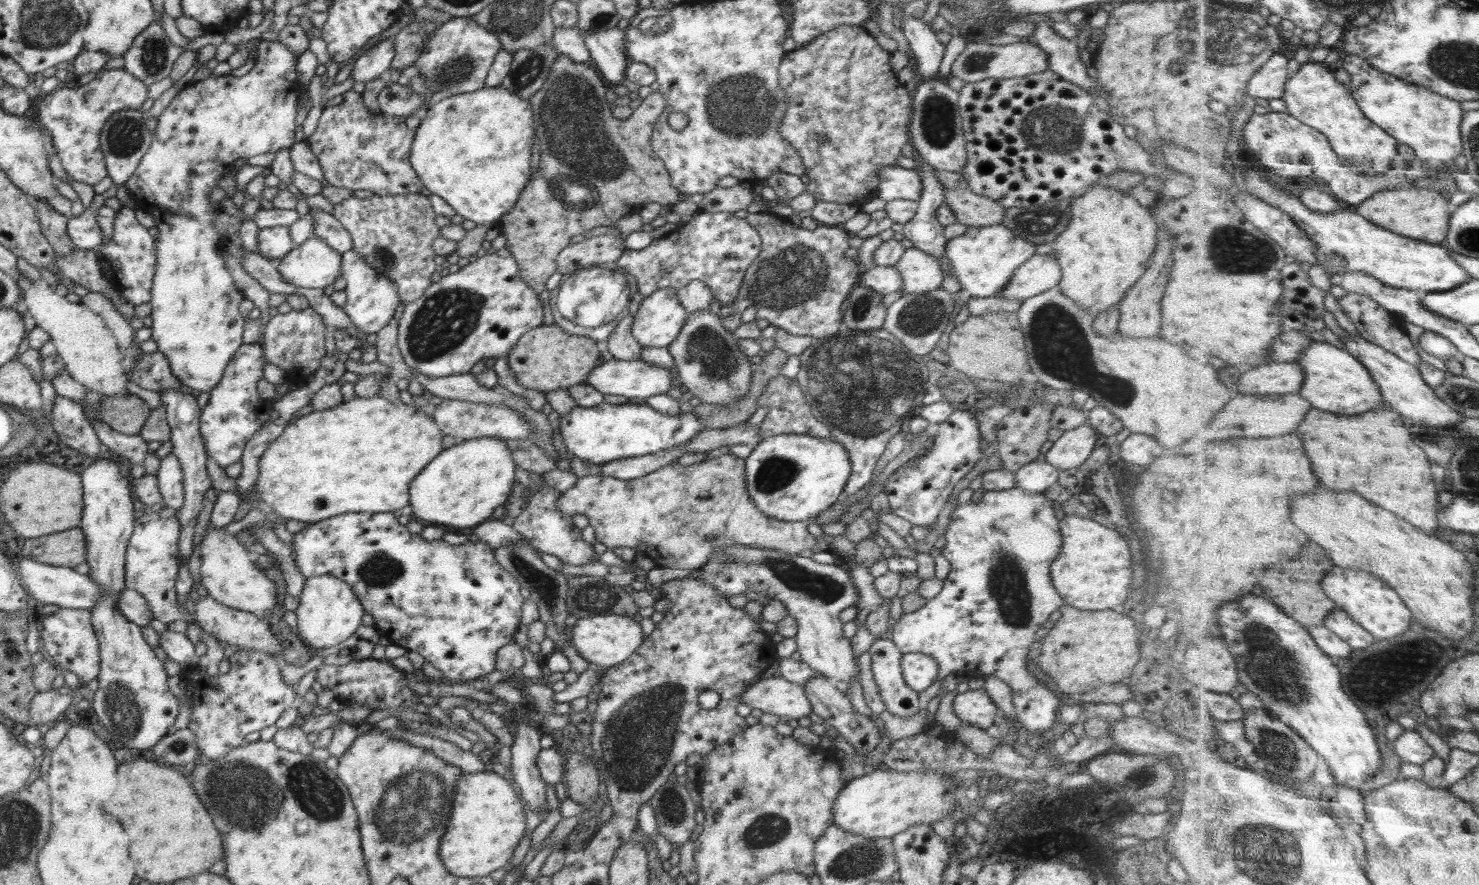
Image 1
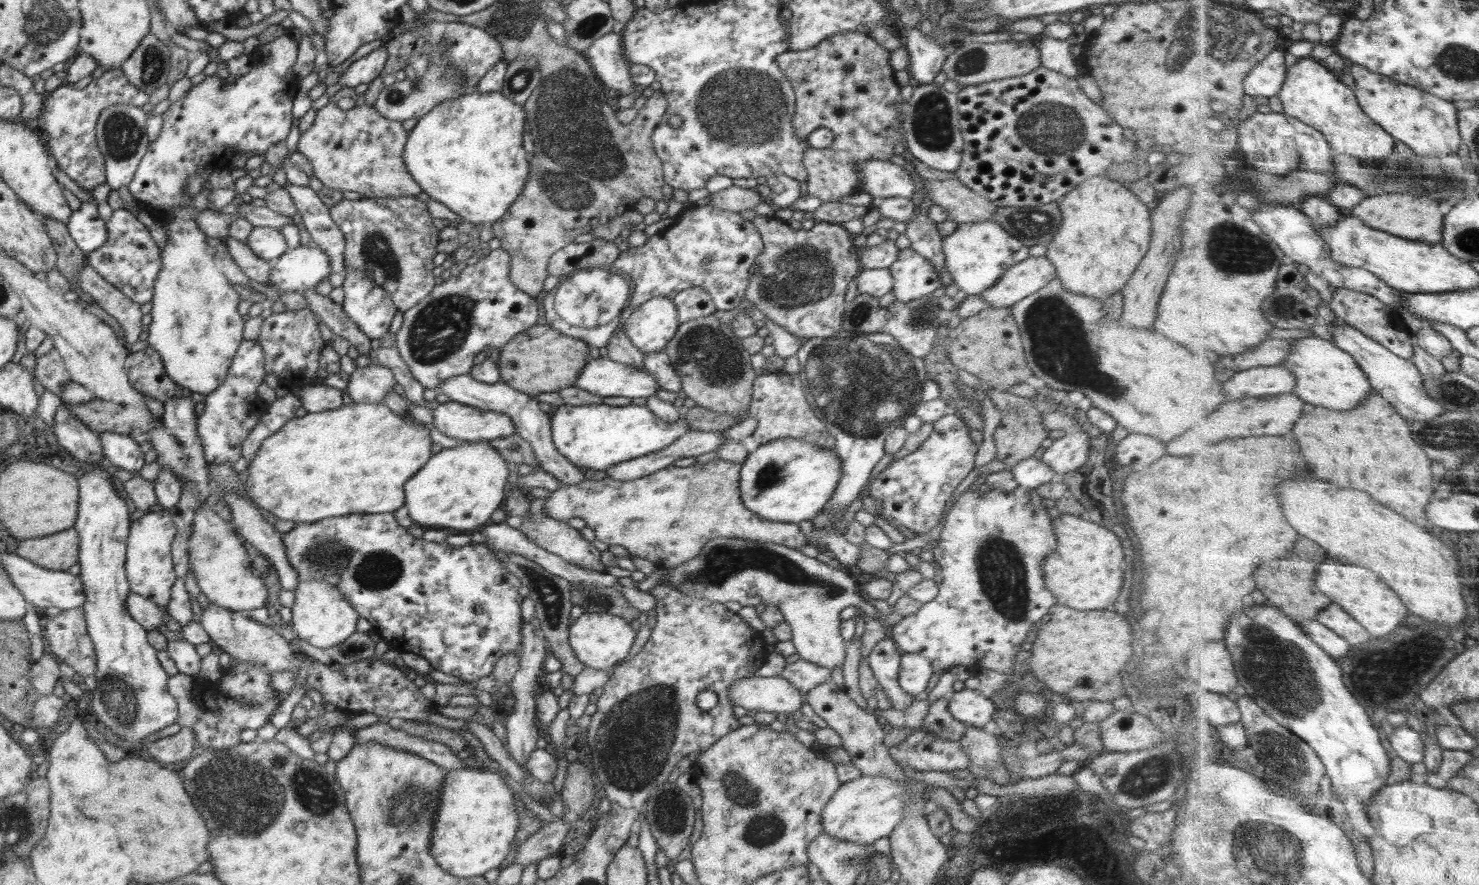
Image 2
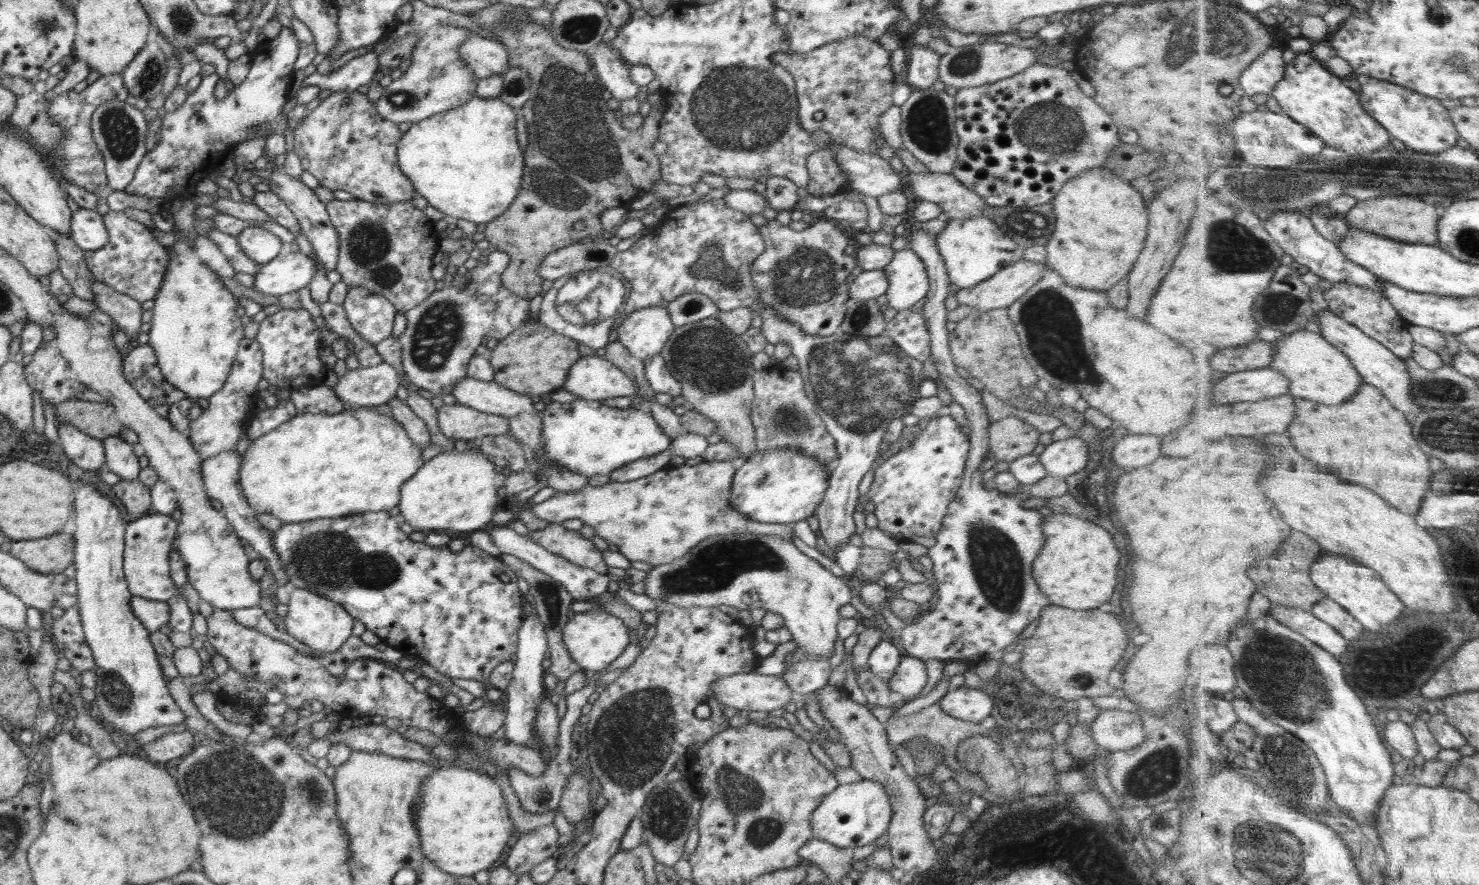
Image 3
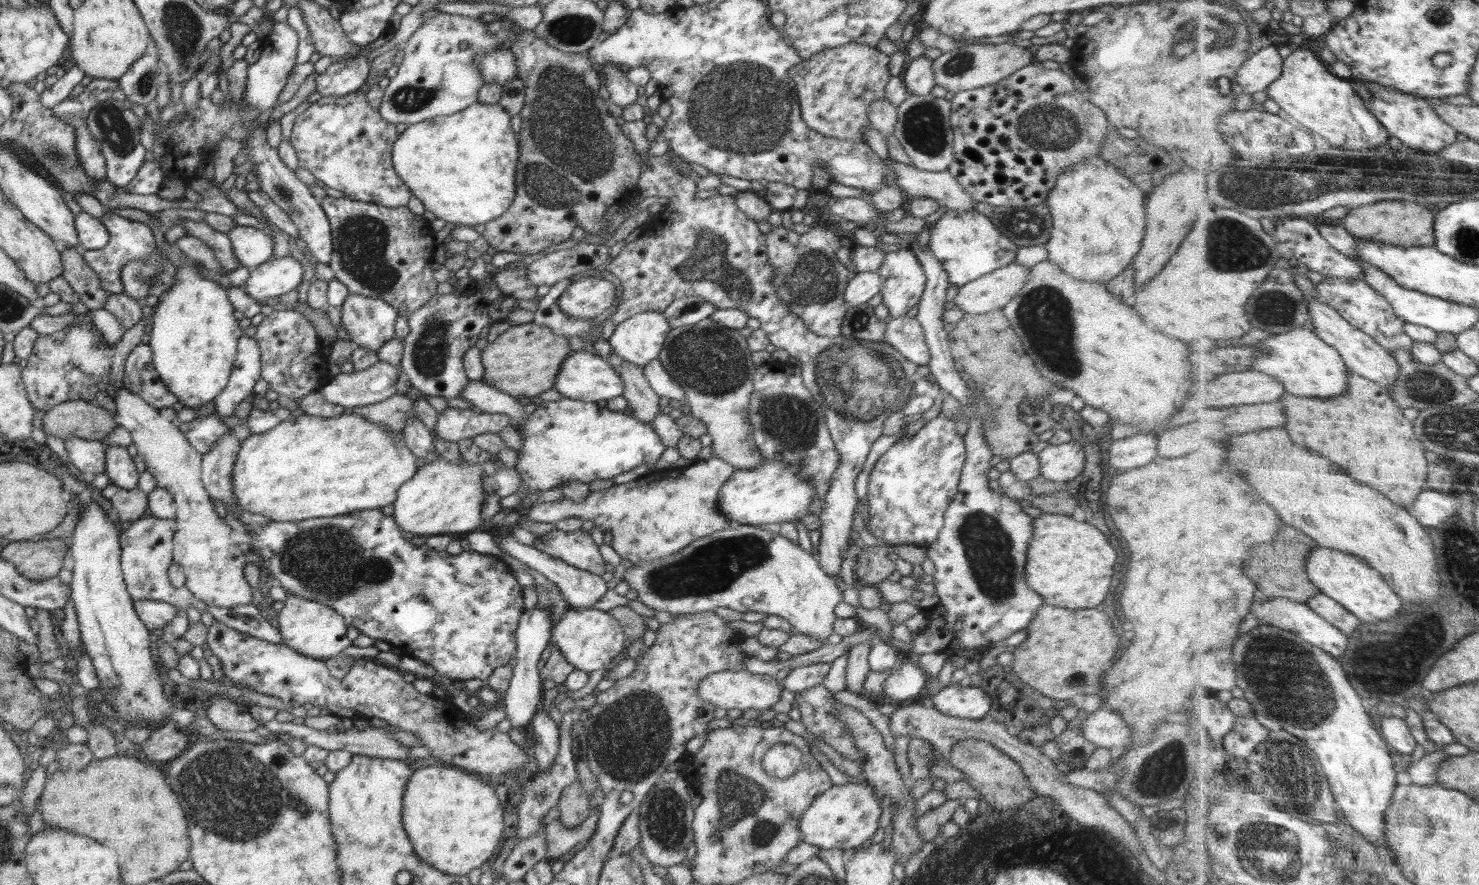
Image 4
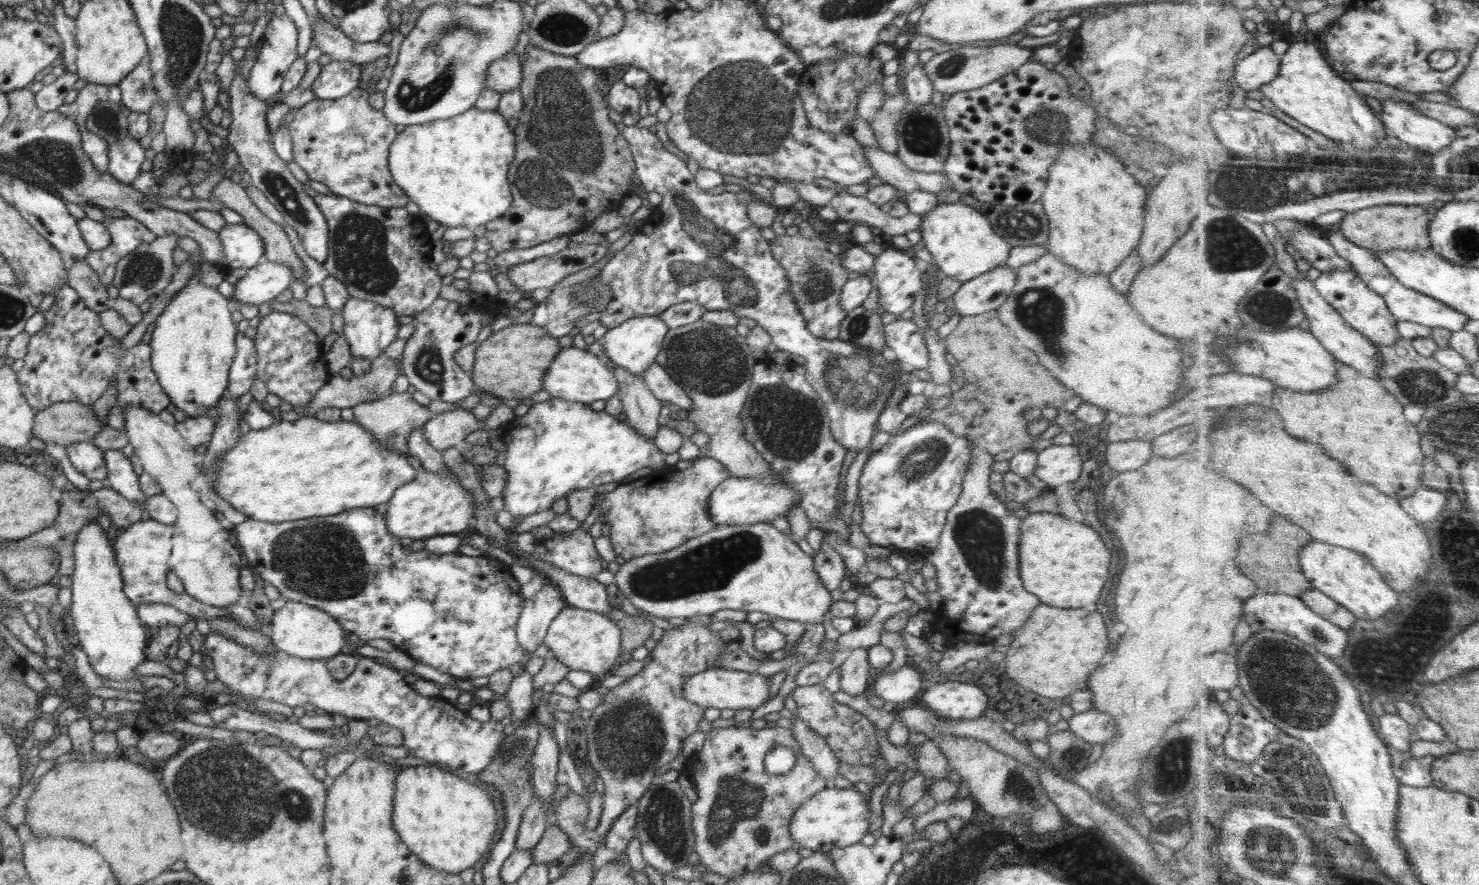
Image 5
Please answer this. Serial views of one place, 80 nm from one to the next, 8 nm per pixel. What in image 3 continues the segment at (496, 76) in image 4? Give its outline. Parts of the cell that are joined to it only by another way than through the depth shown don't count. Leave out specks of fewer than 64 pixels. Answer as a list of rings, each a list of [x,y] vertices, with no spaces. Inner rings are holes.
[[[469,31],[469,37],[459,46],[459,55],[471,68],[477,80],[490,78],[495,74],[506,74],[509,70],[509,56],[502,43],[480,37]]]

